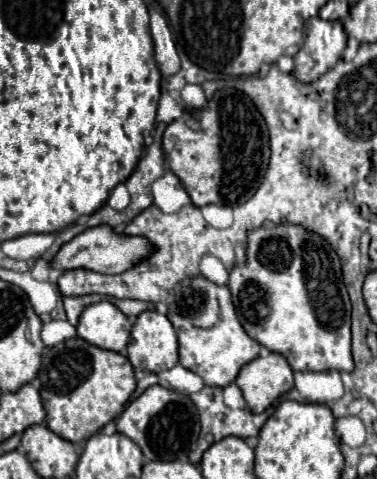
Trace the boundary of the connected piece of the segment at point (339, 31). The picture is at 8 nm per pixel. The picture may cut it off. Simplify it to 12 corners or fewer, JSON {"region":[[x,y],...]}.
{"region":[[312,17],[294,75],[312,83],[332,69],[346,47],[342,21]]}

